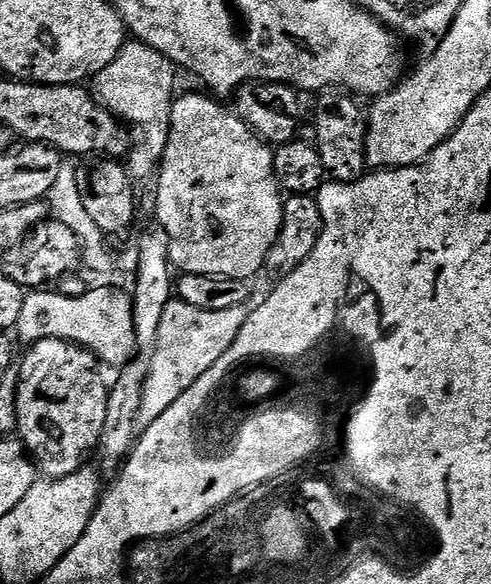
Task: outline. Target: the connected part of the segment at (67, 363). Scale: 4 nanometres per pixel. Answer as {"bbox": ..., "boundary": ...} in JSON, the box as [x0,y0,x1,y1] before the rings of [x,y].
{"bbox":[16,339,109,480],"boundary":[[[46,339],[28,351],[21,359],[23,368],[16,393],[17,438],[48,480],[69,477],[88,462],[87,454],[98,448],[105,426],[109,384],[99,372],[99,360],[76,343]]]}

